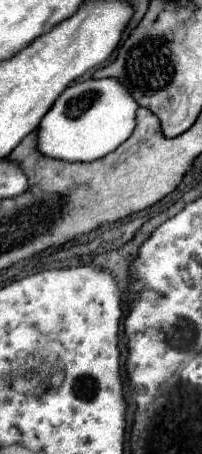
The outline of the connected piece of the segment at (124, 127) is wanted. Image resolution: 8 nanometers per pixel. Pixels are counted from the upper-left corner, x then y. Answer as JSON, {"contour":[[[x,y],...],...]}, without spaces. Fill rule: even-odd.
{"contour":[[[92,78],[68,86],[38,128],[38,148],[42,154],[68,162],[92,162],[124,144],[136,126],[138,102],[114,78]]]}

